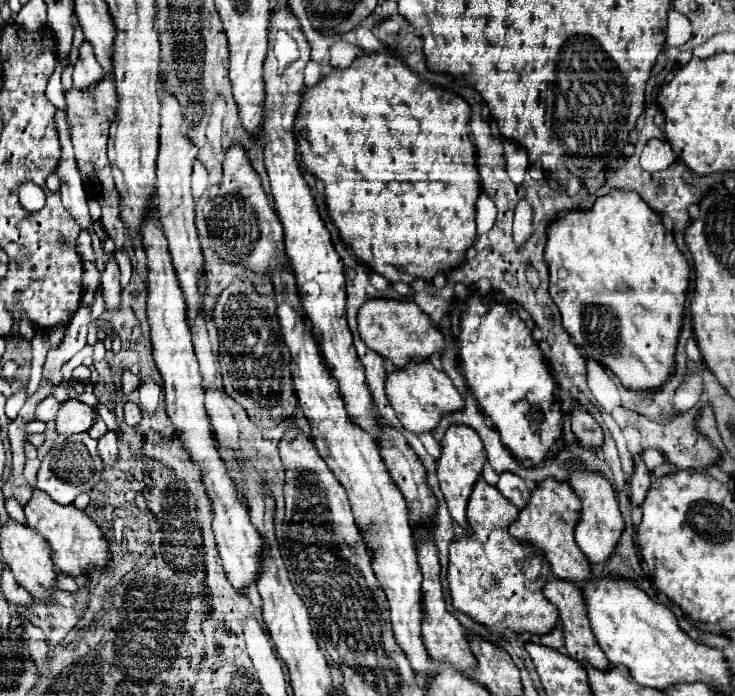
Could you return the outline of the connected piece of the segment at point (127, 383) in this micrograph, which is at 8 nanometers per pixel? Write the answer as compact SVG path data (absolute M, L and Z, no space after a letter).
M125 370L125 374L123 374L123 380L121 380L121 390L123 390L123 394L131 394L131 392L135 392L137 388L141 386L141 380L139 380L139 376L135 376L133 372L129 372L129 370Z

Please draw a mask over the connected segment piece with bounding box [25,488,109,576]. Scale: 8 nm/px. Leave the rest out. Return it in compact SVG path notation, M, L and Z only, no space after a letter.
M35 488L31 500L25 506L25 518L27 526L37 530L51 546L51 558L55 560L57 570L71 576L79 576L89 572L93 566L103 566L109 560L107 540L103 538L99 526L73 504L57 504L49 494L43 494L43 490Z

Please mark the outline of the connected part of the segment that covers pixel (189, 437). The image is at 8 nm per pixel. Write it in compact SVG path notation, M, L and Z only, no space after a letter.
M155 218L143 226L143 244L147 254L147 266L149 266L149 296L147 296L147 316L151 324L151 342L153 342L153 358L163 378L163 390L165 390L165 404L167 404L167 416L175 426L177 440L181 442L183 450L189 454L191 462L201 472L201 482L207 492L207 500L211 502L211 514L213 514L213 534L215 534L215 546L219 550L219 556L223 560L223 568L227 572L229 582L241 590L255 582L255 570L257 570L257 558L261 534L251 522L247 504L239 498L235 482L229 476L229 470L225 462L219 456L215 434L211 430L211 418L205 408L205 388L203 378L199 372L199 360L193 350L191 332L187 326L187 314L185 314L185 298L179 288L177 276L173 272L171 256L167 250L167 240L163 236L163 230L157 228Z

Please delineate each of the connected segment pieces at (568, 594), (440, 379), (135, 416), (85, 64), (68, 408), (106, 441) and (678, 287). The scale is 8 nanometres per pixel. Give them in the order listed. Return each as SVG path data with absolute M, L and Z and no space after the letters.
M549 578L543 586L543 594L557 606L559 610L559 620L561 620L561 626L563 626L563 638L565 638L565 648L569 652L571 658L579 660L579 662L589 662L591 666L599 668L599 670L605 670L609 666L605 654L601 652L595 636L591 634L591 626L587 622L587 612L583 610L583 604L579 602L579 586L575 586L573 582L569 580L561 580L561 578Z
M411 360L403 368L395 368L395 370L387 372L385 390L387 390L387 398L389 398L397 418L401 420L401 424L415 434L431 432L437 426L441 414L463 408L463 398L459 396L457 388L449 380L449 376L443 370L437 370L429 360L425 360L425 362Z
M133 402L125 404L125 424L127 426L137 426L139 424L139 408Z
M83 42L79 46L79 58L75 62L75 72L73 72L73 86L75 88L87 88L95 84L99 78L103 78L105 72L95 60L95 54L91 50L89 42Z
M65 400L59 406L57 420L55 420L55 432L59 436L71 436L77 432L87 432L95 420L95 412L91 406L79 402L79 400Z
M107 430L99 438L99 454L101 454L101 458L103 458L103 462L107 466L115 464L115 458L117 458L117 434L113 430Z
M613 188L609 194L597 198L591 208L577 206L573 210L567 210L565 214L559 214L555 220L549 222L549 226L547 226L547 244L545 244L545 262L549 266L549 294L551 294L553 302L559 306L559 312L561 312L561 318L563 318L563 326L569 332L569 336L573 338L573 342L579 346L581 356L593 358L599 364L607 366L613 374L619 376L619 380L627 388L633 388L633 390L659 388L669 378L669 374L673 372L675 346L677 346L681 320L683 320L685 294L687 294L687 288L689 288L689 266L687 266L687 260L679 252L677 244L673 242L673 234L665 230L665 226L661 222L661 216L653 208L649 208L649 204L637 192Z

